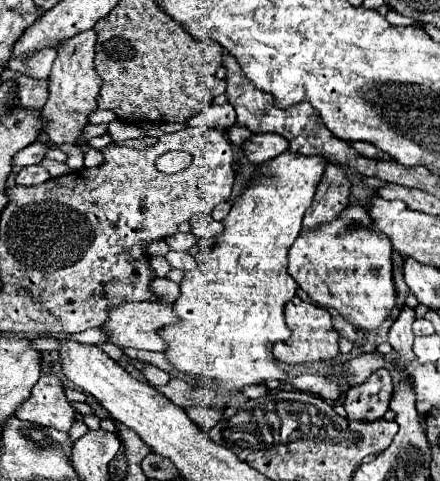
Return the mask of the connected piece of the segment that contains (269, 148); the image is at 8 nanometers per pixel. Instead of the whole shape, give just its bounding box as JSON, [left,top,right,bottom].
[243,133,289,165]

